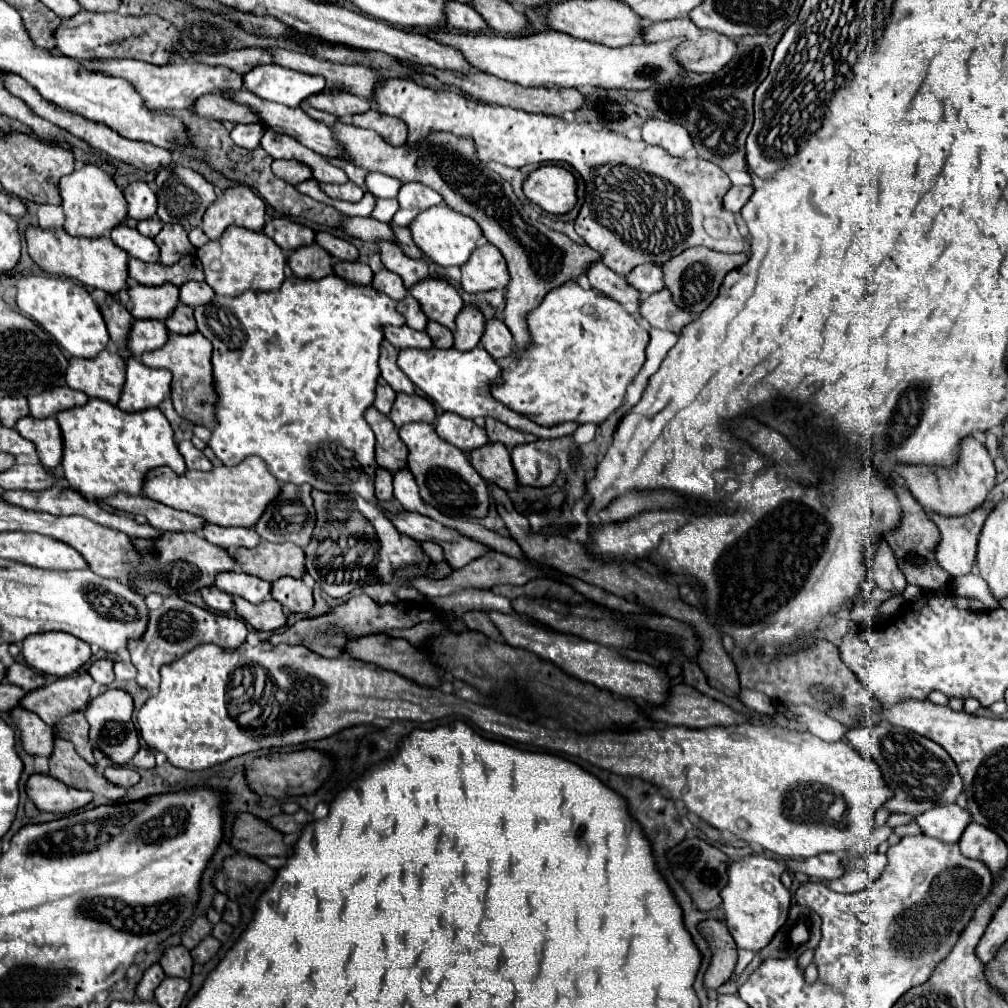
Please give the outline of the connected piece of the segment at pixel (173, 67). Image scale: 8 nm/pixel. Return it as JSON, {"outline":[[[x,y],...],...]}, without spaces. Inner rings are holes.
{"outline":[[[185,53],[184,57],[187,60],[179,62],[179,64],[167,64],[167,66],[153,66],[153,64],[139,62],[139,60],[99,60],[99,62],[97,60],[75,60],[75,62],[83,64],[91,72],[103,72],[105,76],[125,78],[127,82],[131,82],[135,92],[139,92],[139,96],[143,96],[143,102],[147,104],[147,108],[151,108],[155,112],[183,110],[183,108],[189,108],[203,94],[227,90],[227,88],[231,88],[231,90],[243,88],[241,76],[231,72],[229,68],[205,66],[205,64],[193,62],[188,53]]]}

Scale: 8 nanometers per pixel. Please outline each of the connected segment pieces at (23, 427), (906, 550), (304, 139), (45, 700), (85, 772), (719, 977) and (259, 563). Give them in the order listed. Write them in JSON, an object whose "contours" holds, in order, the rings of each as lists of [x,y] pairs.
{"contours":[[[[25,416],[17,422],[17,432],[31,440],[37,448],[37,456],[45,468],[55,470],[61,464],[63,456],[63,438],[61,438],[61,428],[57,424],[57,418],[43,418],[37,420],[33,416]]],[[[895,484],[895,490],[901,502],[903,520],[897,530],[885,534],[885,540],[891,546],[897,564],[907,578],[907,584],[919,586],[925,592],[935,592],[937,584],[951,584],[951,574],[943,572],[943,568],[939,568],[939,562],[935,558],[935,548],[939,544],[939,528],[933,524],[933,520],[927,516],[927,512],[921,508],[921,504],[911,496],[911,492],[905,486]]],[[[243,90],[243,92],[219,92],[219,94],[227,96],[229,100],[235,100],[237,104],[249,104],[249,108],[255,108],[255,112],[259,112],[259,122],[263,122],[267,128],[271,128],[275,132],[283,132],[287,136],[295,136],[295,140],[299,140],[303,146],[311,148],[313,152],[317,152],[321,156],[335,156],[335,158],[339,158],[341,148],[335,142],[329,126],[325,126],[325,124],[309,118],[301,108],[289,108],[289,106],[283,106],[283,104],[259,100],[259,96],[253,96],[247,90]]],[[[75,674],[27,692],[19,704],[39,714],[47,726],[55,726],[63,716],[85,710],[91,686],[93,678],[89,674]]],[[[55,738],[53,742],[53,754],[49,756],[49,774],[71,788],[89,790],[111,800],[121,800],[125,796],[125,788],[105,780],[105,776],[99,774],[89,762],[85,762],[75,752],[73,744],[63,738]]],[[[703,920],[697,928],[711,948],[711,962],[703,976],[705,988],[719,988],[733,974],[737,946],[723,920]]],[[[263,540],[255,548],[239,548],[233,556],[243,572],[267,582],[305,574],[305,552],[295,544],[267,544]]]]}

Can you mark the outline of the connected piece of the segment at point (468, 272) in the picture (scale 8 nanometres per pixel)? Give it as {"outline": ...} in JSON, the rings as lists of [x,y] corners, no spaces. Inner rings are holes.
{"outline":[[[483,244],[477,246],[477,250],[471,254],[467,264],[461,266],[461,286],[465,292],[489,292],[495,288],[507,288],[509,284],[509,274],[505,260],[501,252],[493,244]]]}

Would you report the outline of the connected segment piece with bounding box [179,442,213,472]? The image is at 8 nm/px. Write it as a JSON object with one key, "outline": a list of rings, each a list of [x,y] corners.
{"outline":[[[181,442],[179,444],[179,452],[183,454],[185,464],[187,464],[189,470],[203,470],[203,472],[207,472],[207,470],[213,468],[211,462],[207,460],[207,456],[199,448],[195,448],[193,442]]]}

